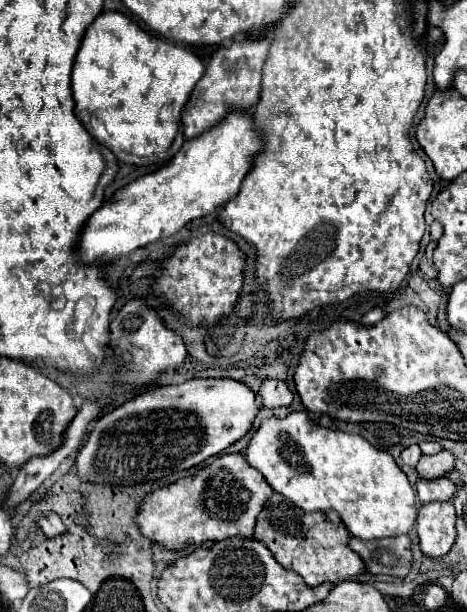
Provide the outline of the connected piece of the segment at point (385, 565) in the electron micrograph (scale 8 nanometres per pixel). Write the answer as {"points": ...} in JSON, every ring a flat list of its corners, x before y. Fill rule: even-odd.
{"points":[[409,536,381,538,373,542,351,538,349,546,351,550,361,554,371,574,387,574,403,580,413,568,413,552]]}

